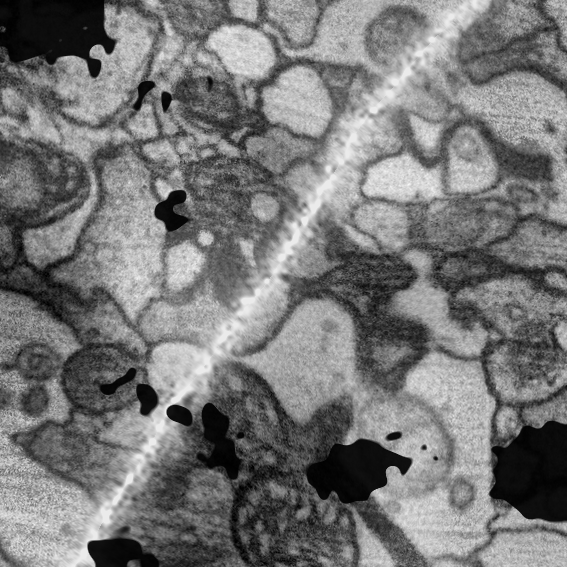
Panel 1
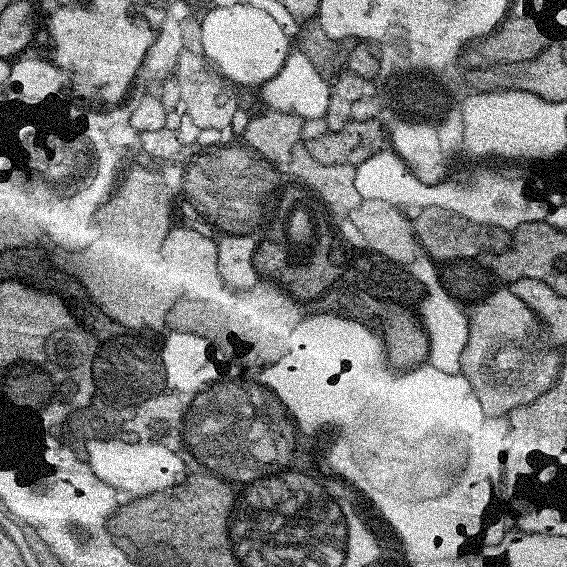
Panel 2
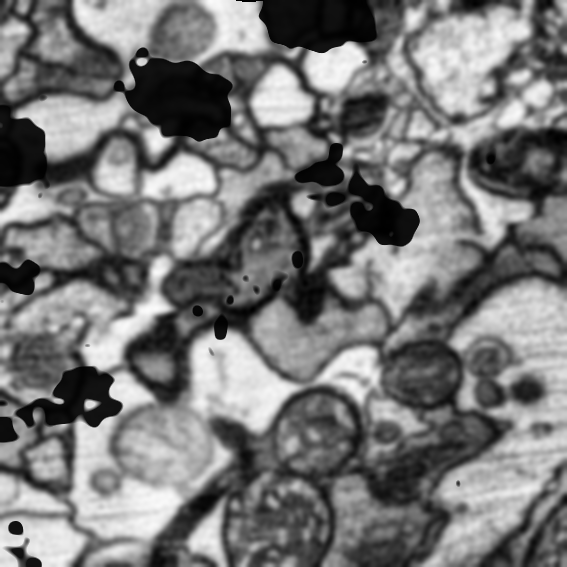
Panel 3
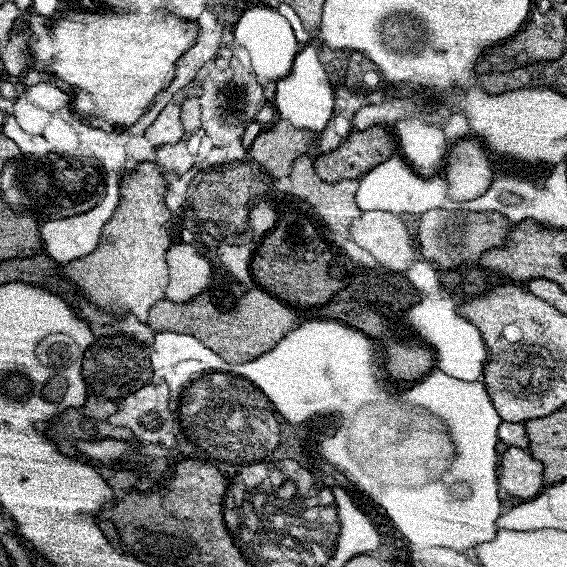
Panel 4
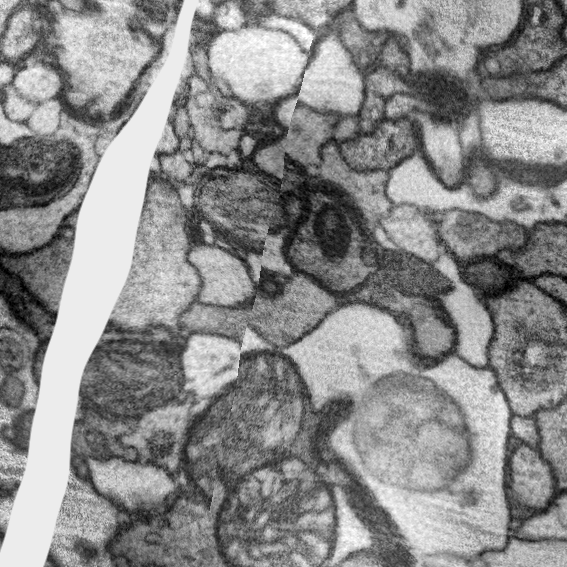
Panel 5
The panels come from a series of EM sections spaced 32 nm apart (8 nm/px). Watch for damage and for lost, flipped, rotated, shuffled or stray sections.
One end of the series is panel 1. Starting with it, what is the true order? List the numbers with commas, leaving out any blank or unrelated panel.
1, 3, 4, 5, 2

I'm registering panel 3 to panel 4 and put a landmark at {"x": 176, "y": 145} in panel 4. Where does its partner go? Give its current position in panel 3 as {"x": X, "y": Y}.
{"x": 405, "y": 142}

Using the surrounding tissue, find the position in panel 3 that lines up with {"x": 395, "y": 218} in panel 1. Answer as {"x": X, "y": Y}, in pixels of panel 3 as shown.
{"x": 185, "y": 217}

